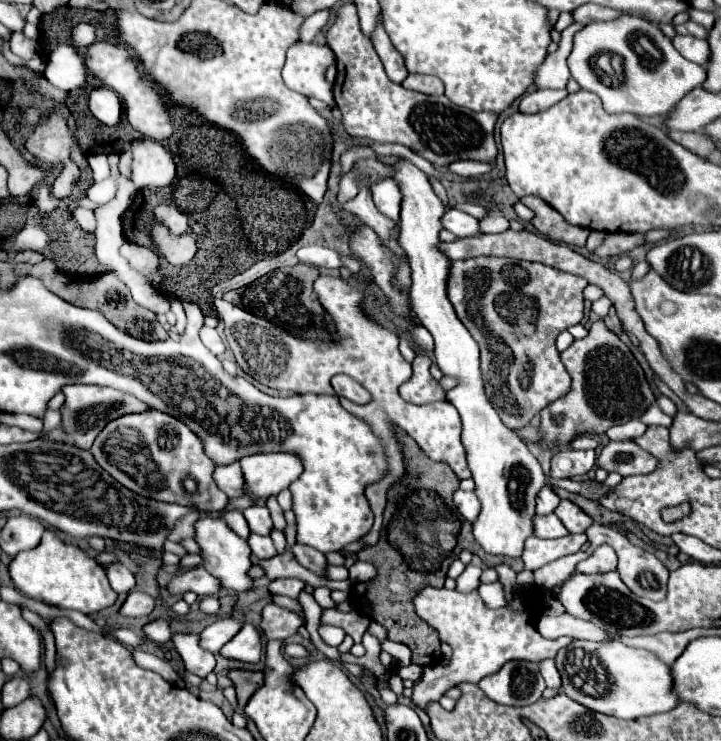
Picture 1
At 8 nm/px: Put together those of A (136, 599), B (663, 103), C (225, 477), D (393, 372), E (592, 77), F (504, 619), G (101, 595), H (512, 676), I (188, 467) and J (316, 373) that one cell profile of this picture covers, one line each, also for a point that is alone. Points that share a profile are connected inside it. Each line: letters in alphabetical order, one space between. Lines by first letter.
A
B E
C
D J
F
G
H
I

